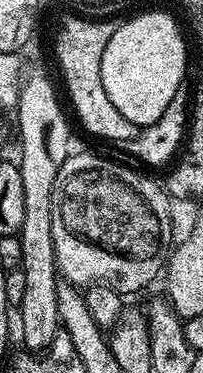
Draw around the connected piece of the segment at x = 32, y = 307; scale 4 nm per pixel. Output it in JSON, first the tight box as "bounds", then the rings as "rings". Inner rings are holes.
{"bounds":[16,68,72,354],"rings":[[[34,68],[31,70],[31,72],[29,69],[29,71],[27,71],[25,73],[25,75],[23,75],[22,85],[20,86],[20,98],[18,99],[18,107],[16,109],[16,115],[18,115],[18,136],[20,139],[22,139],[22,160],[20,159],[20,167],[22,169],[22,181],[24,182],[24,222],[22,223],[22,229],[20,231],[18,231],[18,234],[17,234],[18,241],[20,242],[20,254],[22,255],[22,263],[21,263],[20,267],[21,267],[22,273],[24,274],[24,299],[22,301],[20,301],[20,306],[16,309],[16,320],[17,320],[17,323],[18,323],[18,320],[20,323],[22,323],[22,340],[23,340],[23,342],[26,343],[28,347],[30,347],[27,349],[29,349],[29,351],[34,354],[41,353],[43,350],[45,350],[45,348],[51,342],[53,342],[53,340],[56,338],[56,334],[60,330],[60,325],[58,323],[58,307],[56,306],[56,290],[58,289],[58,286],[60,283],[60,278],[59,278],[59,274],[58,274],[58,267],[56,266],[56,246],[52,242],[52,186],[56,182],[56,174],[60,174],[60,166],[65,162],[67,156],[71,155],[72,147],[70,148],[70,124],[71,124],[71,121],[68,119],[68,116],[67,116],[68,121],[66,121],[66,116],[64,113],[62,113],[63,101],[60,99],[60,96],[59,96],[59,100],[60,101],[58,101],[57,94],[54,93],[54,84],[52,81],[49,80],[48,77],[46,77],[46,72],[44,69]]]}

